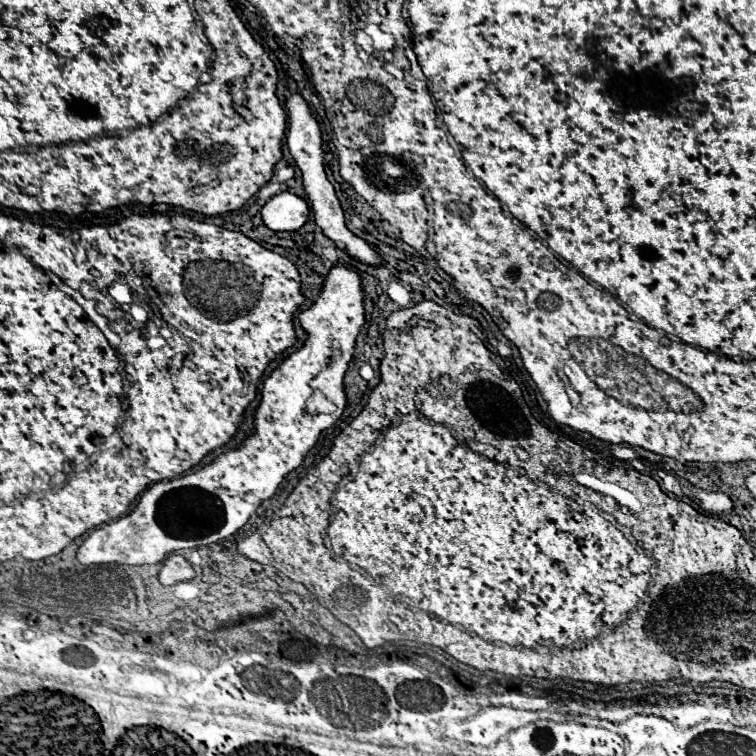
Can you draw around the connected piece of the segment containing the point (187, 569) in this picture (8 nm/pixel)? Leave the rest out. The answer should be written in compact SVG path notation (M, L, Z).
M171 554L165 562L163 562L163 568L159 572L159 582L163 586L173 586L177 582L183 582L183 580L191 580L195 578L195 570L191 568L191 564L179 556L179 554Z

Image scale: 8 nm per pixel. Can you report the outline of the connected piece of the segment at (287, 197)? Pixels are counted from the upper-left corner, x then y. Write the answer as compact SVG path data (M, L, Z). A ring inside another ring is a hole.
M281 192L267 200L267 204L261 208L263 224L273 232L293 232L299 230L309 216L309 206L303 198Z

